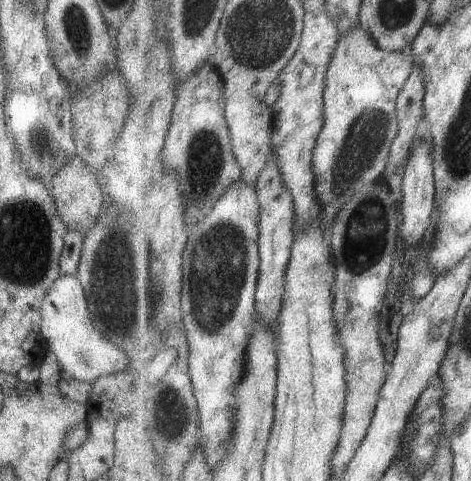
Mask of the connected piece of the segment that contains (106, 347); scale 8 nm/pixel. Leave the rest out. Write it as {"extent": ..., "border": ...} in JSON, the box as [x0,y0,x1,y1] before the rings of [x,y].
{"extent":[40,275,134,383],"border":[[[59,275],[57,280],[51,284],[47,294],[42,298],[40,302],[40,333],[46,342],[48,351],[52,352],[53,356],[55,356],[59,371],[63,370],[65,374],[69,374],[71,379],[77,381],[91,383],[107,375],[127,371],[134,364],[128,352],[110,343],[102,335],[102,332],[94,327],[94,322],[88,313],[85,293],[83,292],[81,283],[74,275]]]}

